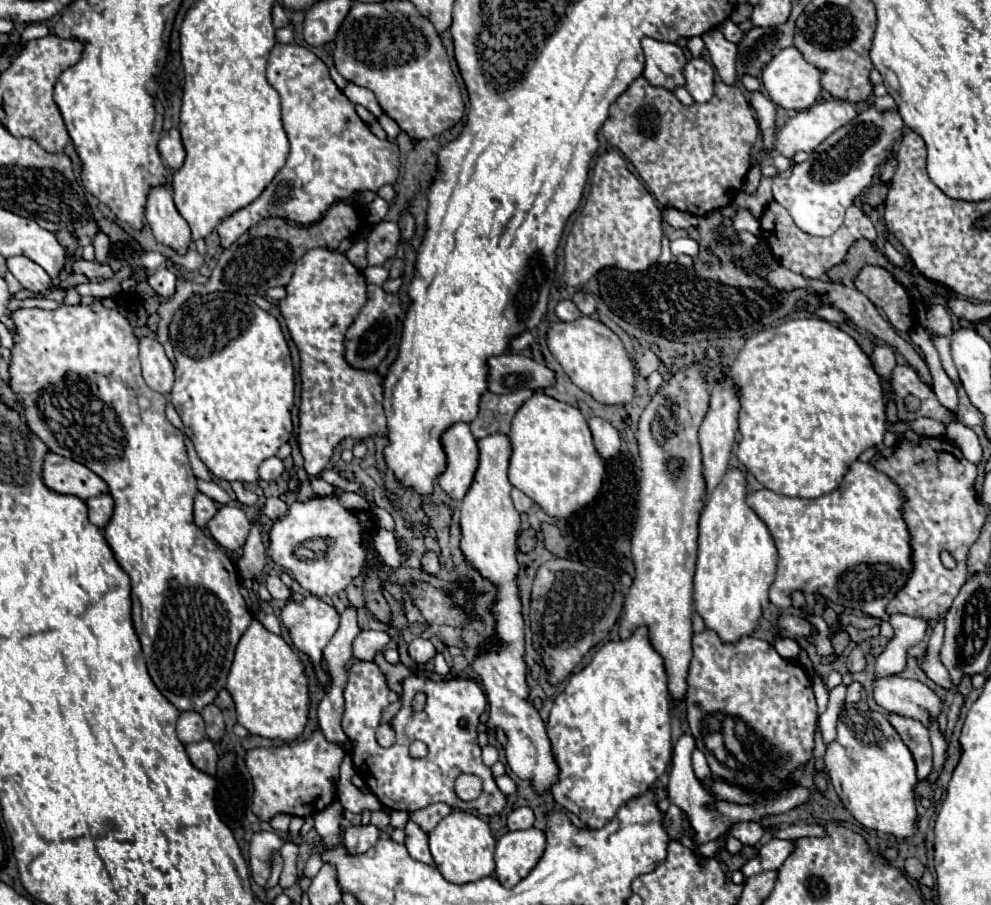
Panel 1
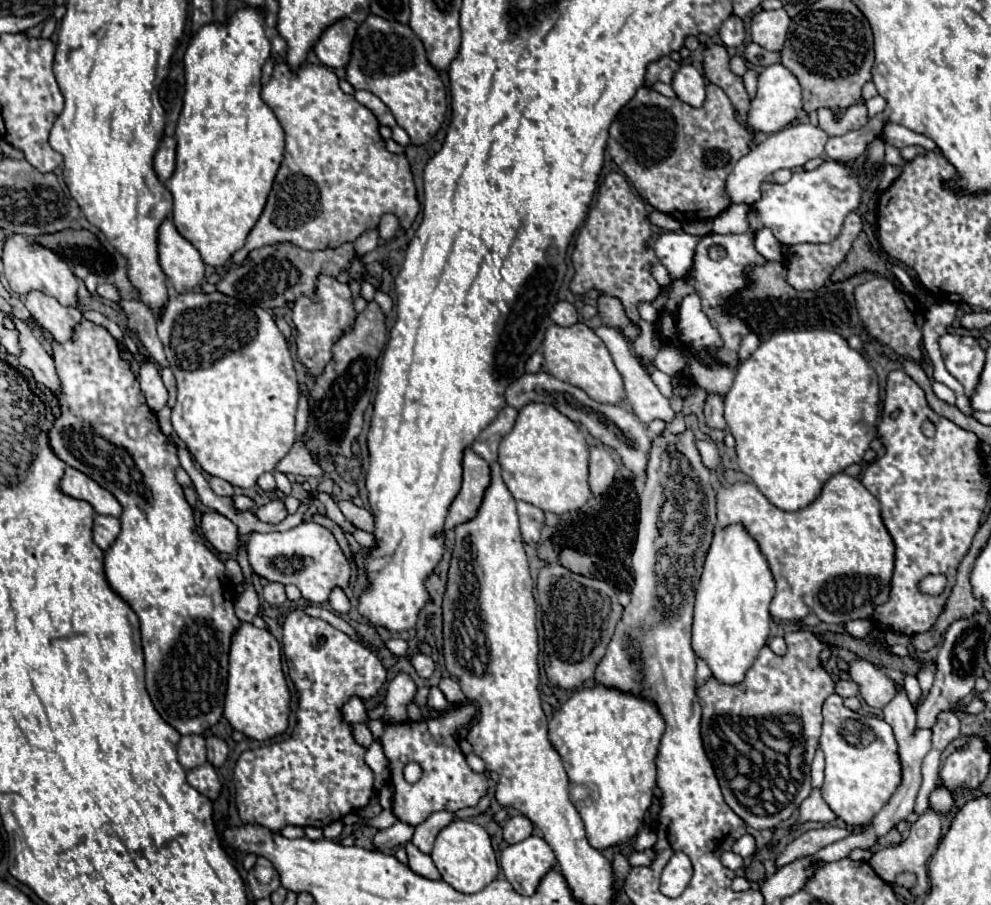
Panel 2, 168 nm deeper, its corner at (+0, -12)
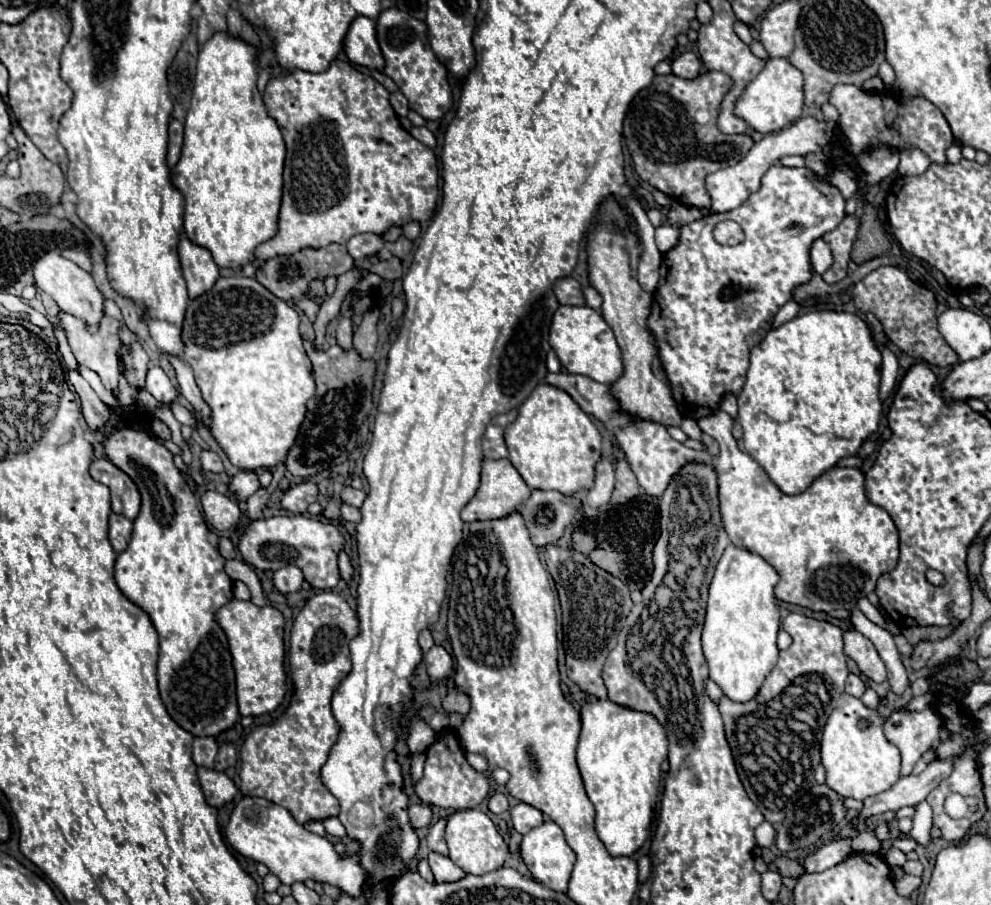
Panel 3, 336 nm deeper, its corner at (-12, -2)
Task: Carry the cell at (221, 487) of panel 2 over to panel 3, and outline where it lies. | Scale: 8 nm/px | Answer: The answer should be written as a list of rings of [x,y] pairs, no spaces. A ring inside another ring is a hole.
[[[201,449],[199,457],[201,457],[203,469],[209,469],[209,471],[213,471],[213,473],[223,473],[221,457],[219,457],[215,451],[211,451],[211,449]]]

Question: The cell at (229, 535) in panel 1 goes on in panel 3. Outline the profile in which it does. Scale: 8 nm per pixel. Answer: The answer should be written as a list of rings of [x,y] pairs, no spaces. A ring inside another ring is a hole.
[[[205,491],[201,497],[203,513],[207,523],[217,531],[229,531],[239,525],[241,509],[233,499],[217,491]]]

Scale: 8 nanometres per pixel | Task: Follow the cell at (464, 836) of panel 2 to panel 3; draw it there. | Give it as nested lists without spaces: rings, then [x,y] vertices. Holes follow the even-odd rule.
[[[477,809],[455,811],[447,819],[445,839],[447,839],[447,847],[449,847],[449,859],[455,865],[459,865],[465,873],[471,873],[471,875],[485,875],[489,871],[503,867],[503,863],[509,855],[509,849],[503,841],[503,837],[499,835],[495,823],[485,813],[481,813]]]

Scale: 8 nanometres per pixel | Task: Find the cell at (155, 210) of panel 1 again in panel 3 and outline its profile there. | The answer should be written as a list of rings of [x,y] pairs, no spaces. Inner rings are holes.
[[[185,235],[179,241],[179,259],[183,267],[183,277],[187,281],[189,299],[203,295],[219,279],[219,267],[215,265],[211,253],[205,247],[191,243]]]

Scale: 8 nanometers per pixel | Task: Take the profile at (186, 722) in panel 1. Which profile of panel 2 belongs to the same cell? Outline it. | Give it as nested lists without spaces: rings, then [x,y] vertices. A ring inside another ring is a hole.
[[[185,735],[179,741],[179,763],[185,769],[199,767],[207,761],[205,757],[205,739],[203,735]]]

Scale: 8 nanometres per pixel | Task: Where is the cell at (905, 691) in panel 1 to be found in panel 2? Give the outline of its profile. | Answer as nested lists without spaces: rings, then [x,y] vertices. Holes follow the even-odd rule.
[[[869,661],[851,663],[849,675],[859,685],[859,693],[867,701],[867,705],[875,709],[883,709],[897,695],[895,681]]]

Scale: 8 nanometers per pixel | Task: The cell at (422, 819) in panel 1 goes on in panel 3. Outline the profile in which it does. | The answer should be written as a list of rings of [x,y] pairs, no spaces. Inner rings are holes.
[[[439,819],[431,825],[429,835],[427,835],[427,843],[429,849],[439,853],[439,855],[447,855],[447,845],[445,845],[445,819]]]

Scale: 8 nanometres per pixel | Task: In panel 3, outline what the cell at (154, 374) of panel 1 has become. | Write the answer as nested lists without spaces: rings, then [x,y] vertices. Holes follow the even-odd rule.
[[[149,367],[145,389],[161,403],[171,403],[177,397],[177,389],[173,387],[173,383],[169,381],[161,367]]]

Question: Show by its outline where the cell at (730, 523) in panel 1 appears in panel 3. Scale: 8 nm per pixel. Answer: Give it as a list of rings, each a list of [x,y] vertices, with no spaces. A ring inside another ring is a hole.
[[[727,545],[709,585],[703,625],[703,653],[709,663],[709,679],[737,703],[745,703],[757,695],[779,657],[777,631],[781,615],[773,595],[773,585],[777,581],[777,571],[763,557]]]

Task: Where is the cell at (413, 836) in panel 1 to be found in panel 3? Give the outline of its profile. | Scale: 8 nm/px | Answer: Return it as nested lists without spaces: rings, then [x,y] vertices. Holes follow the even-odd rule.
[[[429,853],[429,865],[431,865],[431,871],[433,871],[437,883],[455,883],[457,879],[463,879],[463,877],[465,877],[463,869],[459,869],[459,867],[457,867],[449,857],[445,857],[445,855]]]

